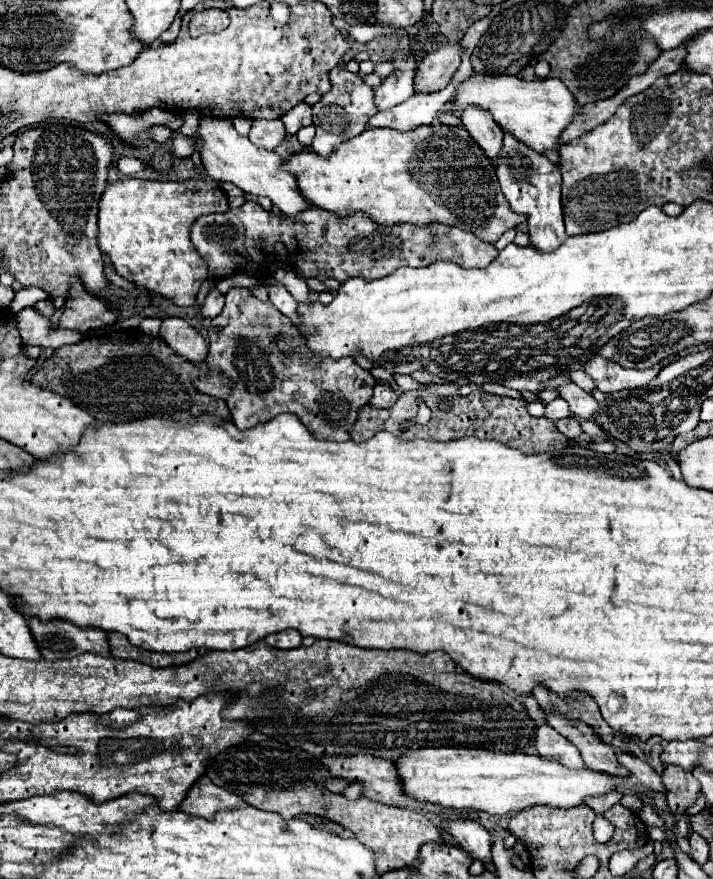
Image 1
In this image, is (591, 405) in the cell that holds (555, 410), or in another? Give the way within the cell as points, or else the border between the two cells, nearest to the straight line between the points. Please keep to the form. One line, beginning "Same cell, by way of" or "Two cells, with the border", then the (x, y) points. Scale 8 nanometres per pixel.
Two cells, with the border (558, 397), (561, 397), (562, 399), (564, 399), (566, 403), (568, 403), (568, 407), (570, 408), (571, 413)

